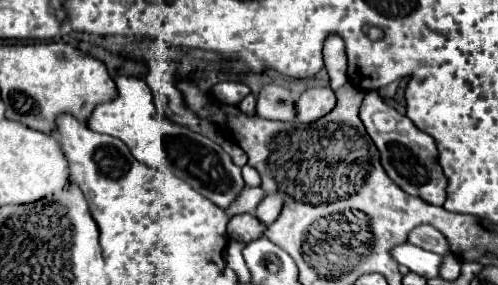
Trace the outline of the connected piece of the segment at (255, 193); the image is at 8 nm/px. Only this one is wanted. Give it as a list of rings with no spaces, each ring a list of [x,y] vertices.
[[[245,186],[243,192],[239,194],[239,198],[235,200],[235,204],[233,204],[229,210],[225,210],[225,214],[227,214],[227,216],[243,214],[243,212],[253,214],[255,208],[257,208],[257,204],[259,204],[259,200],[263,200],[263,196],[267,196],[263,188],[247,188],[247,186]]]

